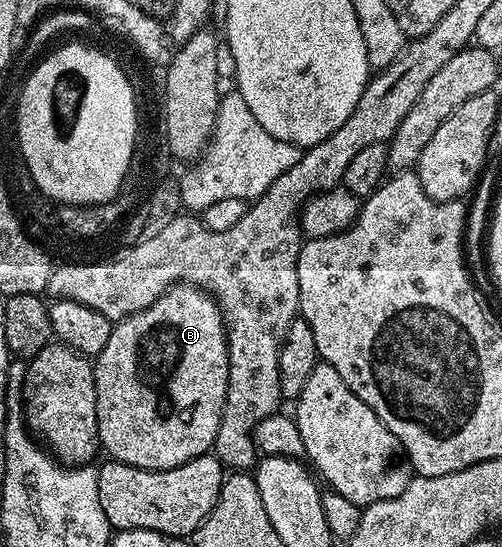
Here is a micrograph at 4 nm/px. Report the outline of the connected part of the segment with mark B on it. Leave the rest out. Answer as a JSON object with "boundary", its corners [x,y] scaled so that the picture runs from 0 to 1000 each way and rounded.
{"boundary":[[[361,517],[329,534],[311,552],[303,552],[303,559],[233,587],[213,629],[207,631],[207,640],[199,640],[199,647],[185,660],[185,669],[191,698],[195,810],[201,824],[213,826],[209,832],[217,839],[237,841],[239,846],[265,856],[317,863],[343,859],[351,852],[367,852],[367,845],[386,841],[392,834],[412,832],[424,821],[454,713],[454,633],[450,631],[450,601],[442,589],[442,565],[434,561],[434,554],[426,550],[416,534],[404,534],[384,519]]]}

